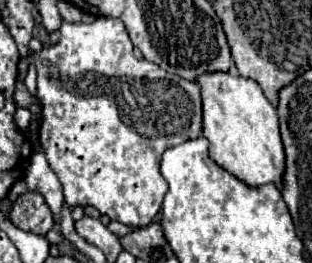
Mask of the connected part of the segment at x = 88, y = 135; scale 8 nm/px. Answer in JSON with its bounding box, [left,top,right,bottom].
[20,17,202,229]

